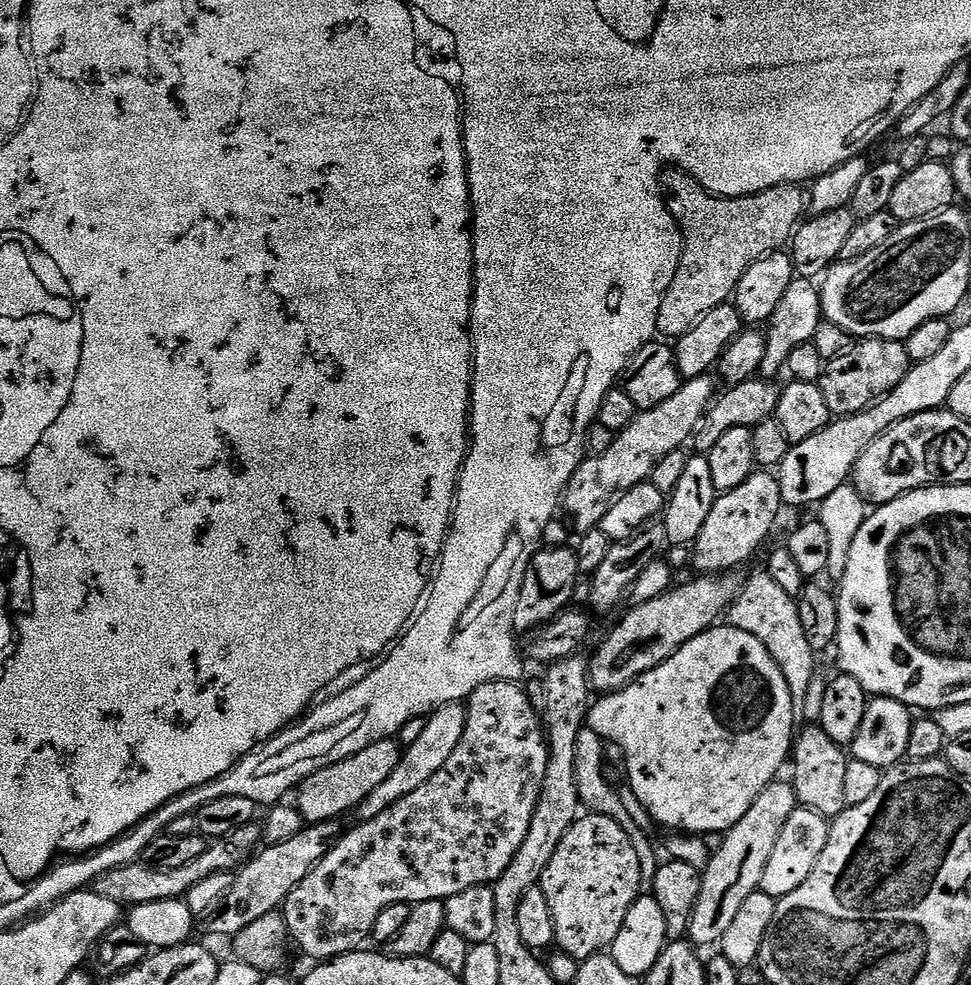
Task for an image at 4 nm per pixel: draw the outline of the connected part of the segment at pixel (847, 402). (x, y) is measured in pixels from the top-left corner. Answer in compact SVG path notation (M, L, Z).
M861 339L853 343L852 348L842 354L842 358L834 358L825 363L819 383L822 398L826 398L826 406L833 417L853 416L894 390L894 386L906 378L909 367L910 361L901 341Z

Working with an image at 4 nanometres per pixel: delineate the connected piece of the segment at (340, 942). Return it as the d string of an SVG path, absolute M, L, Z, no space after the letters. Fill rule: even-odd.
M495 680L494 682L486 682L486 686L478 686L478 690L474 690L474 694L469 696L466 701L468 717L466 718L466 730L462 734L462 742L458 742L454 754L450 754L450 759L446 761L446 766L442 766L442 770L438 770L438 774L434 774L434 778L430 778L430 782L426 782L426 786L418 786L418 790L414 790L414 794L406 794L406 798L402 798L402 802L394 802L394 806L390 806L390 810L386 810L382 814L378 814L378 818L370 818L363 822L357 823L357 828L352 828L343 833L340 841L330 850L330 854L326 854L326 858L322 858L322 862L318 862L318 866L314 866L314 870L310 874L306 874L306 878L302 878L302 882L298 882L298 886L294 886L294 890L284 899L282 905L282 915L284 917L285 926L288 929L288 935L291 943L297 944L306 955L312 959L312 962L323 962L333 960L335 956L345 956L347 952L355 952L361 947L360 944L365 939L371 937L374 930L374 922L378 922L378 914L382 914L382 910L386 910L386 906L394 906L395 904L421 904L422 902L430 902L431 900L448 900L454 894L462 894L462 890L470 890L474 886L491 886L495 884L498 878L502 878L502 873L506 871L506 866L510 866L510 862L514 862L514 854L518 854L518 846L522 846L522 842L526 838L526 830L530 830L530 818L534 818L534 806L538 806L538 798L542 790L542 778L546 778L546 766L548 765L548 745L546 743L546 733L542 727L542 716L534 710L530 704L530 698L527 697L525 689L519 683L510 680Z

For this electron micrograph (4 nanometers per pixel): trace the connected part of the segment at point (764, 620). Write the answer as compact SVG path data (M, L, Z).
M760 572L743 583L739 595L726 613L726 620L731 627L754 634L770 650L790 686L792 708L800 716L810 680L816 673L817 657L810 642L802 634L802 622L798 618L795 597L786 594L782 586L775 585L766 572Z

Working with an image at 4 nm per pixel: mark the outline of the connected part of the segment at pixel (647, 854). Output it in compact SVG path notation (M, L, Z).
M585 728L582 734L578 736L575 751L575 781L578 782L579 798L589 813L610 817L611 820L618 822L618 826L621 826L622 830L625 831L626 838L629 838L638 855L638 862L641 867L641 881L639 882L641 895L651 895L654 875L660 865L660 857L658 858L647 834L642 830L621 796L608 782L604 772L604 748L606 749L605 741L598 734L594 734L592 729Z

